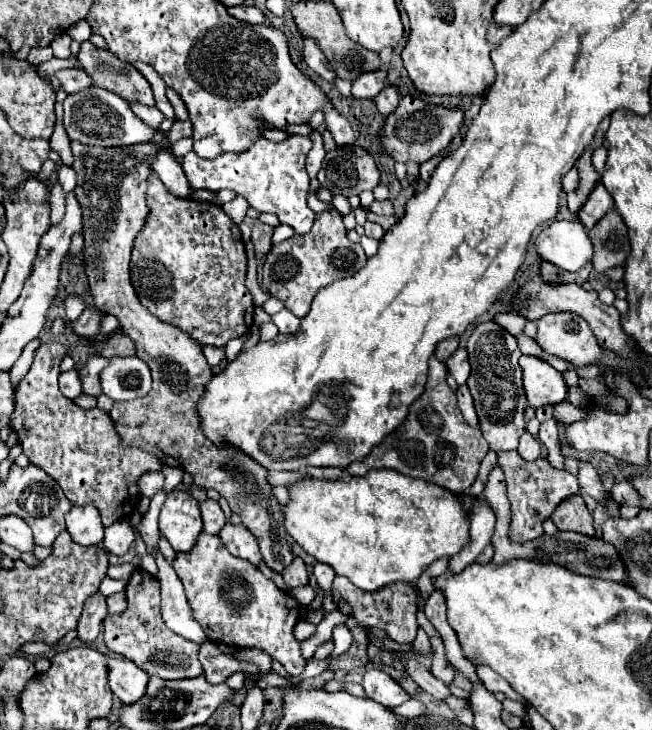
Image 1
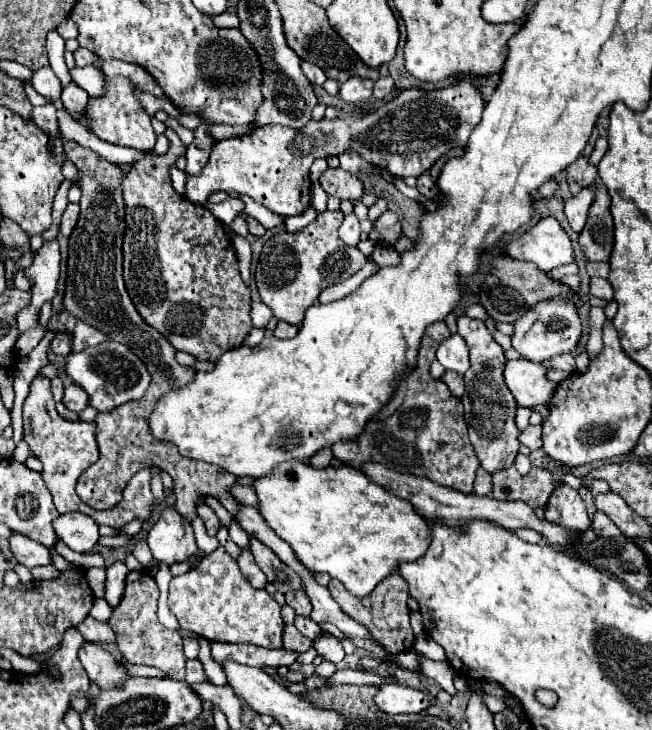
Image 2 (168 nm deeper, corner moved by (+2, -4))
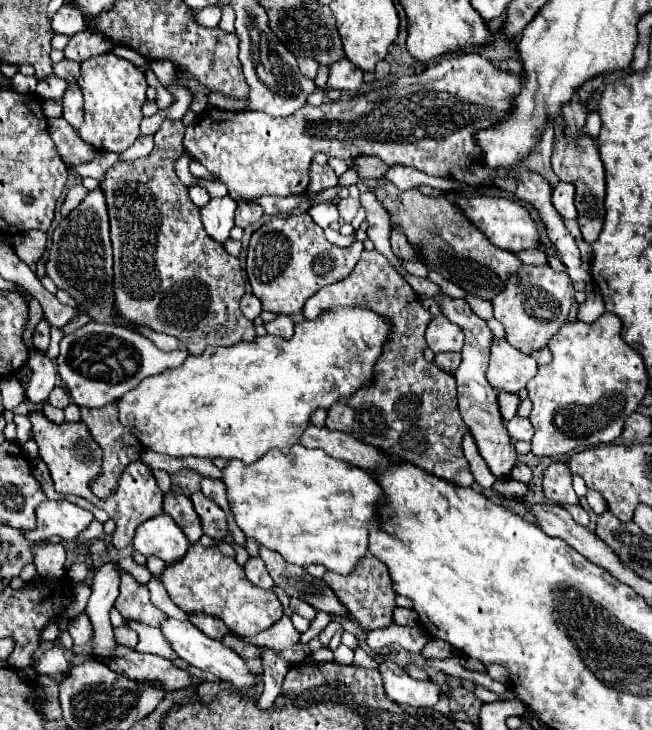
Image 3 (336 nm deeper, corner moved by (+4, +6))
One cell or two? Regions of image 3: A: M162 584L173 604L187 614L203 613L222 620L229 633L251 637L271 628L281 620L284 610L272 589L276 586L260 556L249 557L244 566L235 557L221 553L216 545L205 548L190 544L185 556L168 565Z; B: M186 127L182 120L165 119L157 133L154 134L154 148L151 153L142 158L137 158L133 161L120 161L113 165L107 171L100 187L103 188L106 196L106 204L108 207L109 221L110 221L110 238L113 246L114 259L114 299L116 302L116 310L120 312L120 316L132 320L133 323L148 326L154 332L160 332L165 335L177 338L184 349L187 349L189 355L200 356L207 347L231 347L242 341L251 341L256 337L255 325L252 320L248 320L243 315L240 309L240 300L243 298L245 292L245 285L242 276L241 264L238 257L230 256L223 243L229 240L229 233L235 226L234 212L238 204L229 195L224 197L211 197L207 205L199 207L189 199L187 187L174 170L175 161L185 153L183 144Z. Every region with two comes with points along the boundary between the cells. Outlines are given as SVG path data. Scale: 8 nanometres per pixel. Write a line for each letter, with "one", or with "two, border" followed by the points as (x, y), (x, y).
A: two, border (244, 566), (244, 574), (252, 583), (271, 591)
B: two, border (200, 209), (200, 220), (204, 229), (222, 244)

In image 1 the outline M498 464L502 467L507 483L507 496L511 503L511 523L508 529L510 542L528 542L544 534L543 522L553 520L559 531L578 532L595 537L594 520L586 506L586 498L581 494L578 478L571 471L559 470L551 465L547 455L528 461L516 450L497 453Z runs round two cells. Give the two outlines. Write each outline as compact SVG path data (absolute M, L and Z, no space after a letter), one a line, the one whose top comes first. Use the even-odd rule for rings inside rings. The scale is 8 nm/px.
M516 449L497 453L497 457L505 474L507 496L511 503L511 523L508 529L510 542L523 543L539 538L544 534L543 522L552 517L557 506L567 498L581 494L578 478L572 476L571 471L554 468L547 455L528 461Z
M583 494L567 498L557 506L551 520L559 531L578 532L591 538L595 537L594 520L586 506Z

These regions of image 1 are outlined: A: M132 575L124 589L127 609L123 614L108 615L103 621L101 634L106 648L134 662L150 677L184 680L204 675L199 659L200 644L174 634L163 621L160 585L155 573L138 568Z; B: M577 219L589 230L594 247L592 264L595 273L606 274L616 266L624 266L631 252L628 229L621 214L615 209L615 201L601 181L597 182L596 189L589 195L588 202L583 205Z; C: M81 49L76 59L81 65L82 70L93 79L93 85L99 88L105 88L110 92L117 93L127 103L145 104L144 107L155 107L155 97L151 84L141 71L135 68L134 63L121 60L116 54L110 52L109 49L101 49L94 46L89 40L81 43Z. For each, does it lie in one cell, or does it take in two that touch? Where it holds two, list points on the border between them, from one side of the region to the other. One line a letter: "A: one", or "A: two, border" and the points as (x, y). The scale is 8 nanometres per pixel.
A: one
B: two, border (614, 209), (611, 209), (589, 230)
C: one

